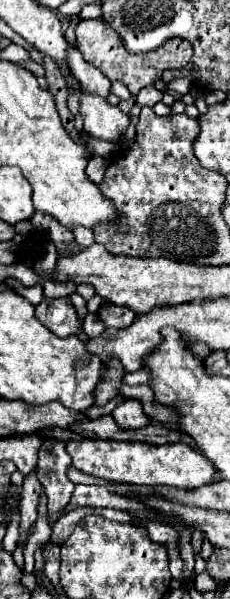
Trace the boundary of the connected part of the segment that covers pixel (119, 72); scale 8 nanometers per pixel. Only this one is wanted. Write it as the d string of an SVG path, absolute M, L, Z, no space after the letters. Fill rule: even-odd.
M100 19L80 21L76 25L76 39L78 39L78 49L84 57L84 61L98 67L110 81L114 81L114 79L124 81L124 85L130 89L132 95L136 95L142 87L152 85L156 79L160 79L160 75L166 69L184 69L184 65L188 65L188 61L192 57L192 45L186 39L180 39L180 37L172 37L164 45L160 45L158 49L148 51L148 53L140 53L140 55L128 53L124 49L124 43L120 41L118 33L112 31L112 27L106 25L104 21L100 21Z

